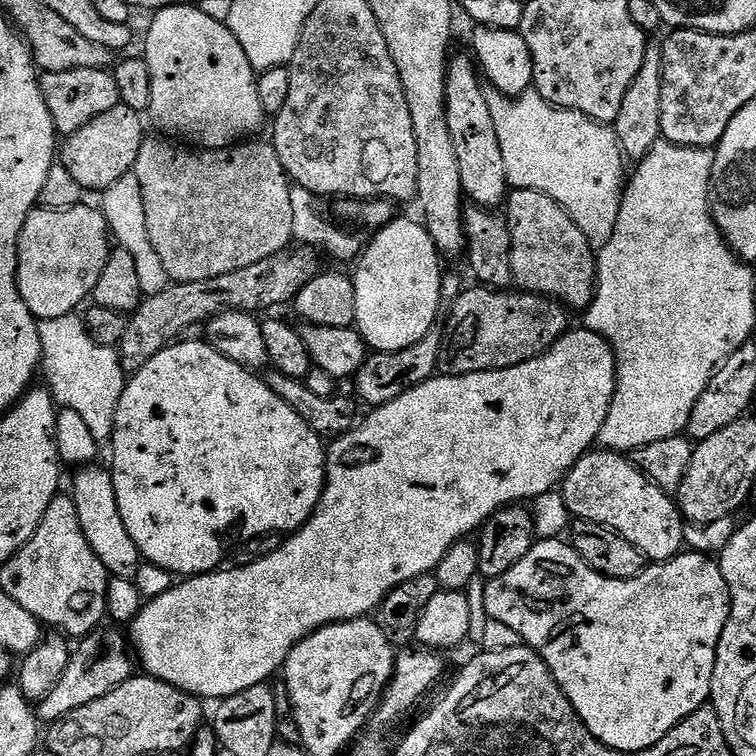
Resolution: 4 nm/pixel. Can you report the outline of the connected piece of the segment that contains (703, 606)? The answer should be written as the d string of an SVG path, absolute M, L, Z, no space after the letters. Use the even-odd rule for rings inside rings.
M560 538L540 540L533 544L532 549L526 554L526 558L522 558L522 562L510 566L510 570L506 570L506 574L487 581L483 586L485 587L485 613L483 615L487 619L502 622L510 630L514 630L514 634L518 634L527 647L533 648L543 656L552 676L558 682L562 694L566 694L570 706L574 706L574 710L586 726L586 730L590 730L590 734L594 734L594 738L608 748L618 750L621 754L628 754L628 752L639 754L642 750L652 748L658 742L662 742L662 738L666 738L666 734L670 734L670 730L674 730L674 726L678 726L690 714L694 714L699 708L703 708L709 703L718 642L722 638L722 630L730 618L732 609L732 599L730 590L726 586L726 578L722 578L719 563L711 555L688 550L664 563L649 563L640 575L629 580L612 580L609 576L603 576L594 571L572 549L571 543Z

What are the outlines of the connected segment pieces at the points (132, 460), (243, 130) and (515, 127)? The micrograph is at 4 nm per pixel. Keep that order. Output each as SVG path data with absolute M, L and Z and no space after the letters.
M203 339L187 340L169 344L158 354L154 354L154 358L150 358L150 362L142 366L142 370L131 373L130 379L125 383L122 398L118 402L110 441L112 447L110 471L122 522L126 522L126 530L130 538L134 538L134 546L138 546L141 557L149 564L162 566L162 570L172 573L176 578L191 578L217 571L225 563L224 555L228 551L229 555L245 540L252 540L256 536L265 536L271 532L281 534L295 532L309 520L313 510L318 506L320 496L324 492L326 471L325 441L317 436L294 409L274 394L270 386L255 371L242 367L238 362L230 362L230 358L218 354L218 350Z
M173 2L169 8L161 8L155 13L156 16L152 20L152 25L148 28L148 37L144 40L144 52L142 58L148 64L150 70L150 106L148 112L152 120L161 128L163 135L168 138L175 138L180 142L187 142L189 145L195 146L201 150L209 148L231 148L233 144L241 143L251 132L256 132L260 128L260 123L266 120L266 113L262 110L262 102L258 102L258 86L256 85L258 73L256 69L250 66L250 62L246 58L246 54L242 51L242 46L238 46L238 38L234 38L234 34L230 34L227 23L222 21L214 21L209 15L204 14L203 10L198 6L192 8L188 4L180 4Z
M489 87L486 106L490 106L490 118L494 118L494 130L498 130L498 146L502 146L502 162L506 162L509 185L513 189L529 188L546 194L576 223L578 230L582 230L592 249L604 248L606 242L610 242L610 234L614 234L614 226L618 226L618 210L626 187L626 157L615 131L607 124L599 124L597 120L583 116L581 112L554 107L535 90L523 92L513 99Z

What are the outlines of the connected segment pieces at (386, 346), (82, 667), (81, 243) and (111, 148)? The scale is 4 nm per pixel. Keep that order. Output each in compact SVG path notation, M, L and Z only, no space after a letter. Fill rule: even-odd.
M397 218L371 239L372 245L355 261L356 276L351 277L356 303L354 327L369 349L397 352L414 346L437 327L436 315L442 307L442 256L423 223L417 221Z
M112 626L109 632L97 630L79 641L80 649L73 651L68 658L66 674L58 678L58 686L45 700L39 701L38 716L45 725L51 726L56 721L66 718L74 710L86 706L90 702L98 702L110 690L122 686L122 682L132 679L134 675L134 652L130 640L124 636L119 627ZM120 631L120 632L119 632Z
M81 202L76 208L62 210L61 212L52 212L43 206L33 208L26 218L26 226L20 235L16 281L26 306L37 321L73 315L79 309L76 307L84 299L87 301L98 286L98 278L102 278L102 270L106 270L109 255L110 233L108 223L99 207L87 208L87 203Z
M120 103L114 110L106 110L94 122L86 122L82 130L67 137L62 144L62 163L70 170L74 182L85 193L103 194L114 182L125 179L135 169L138 150L146 139L141 113Z

